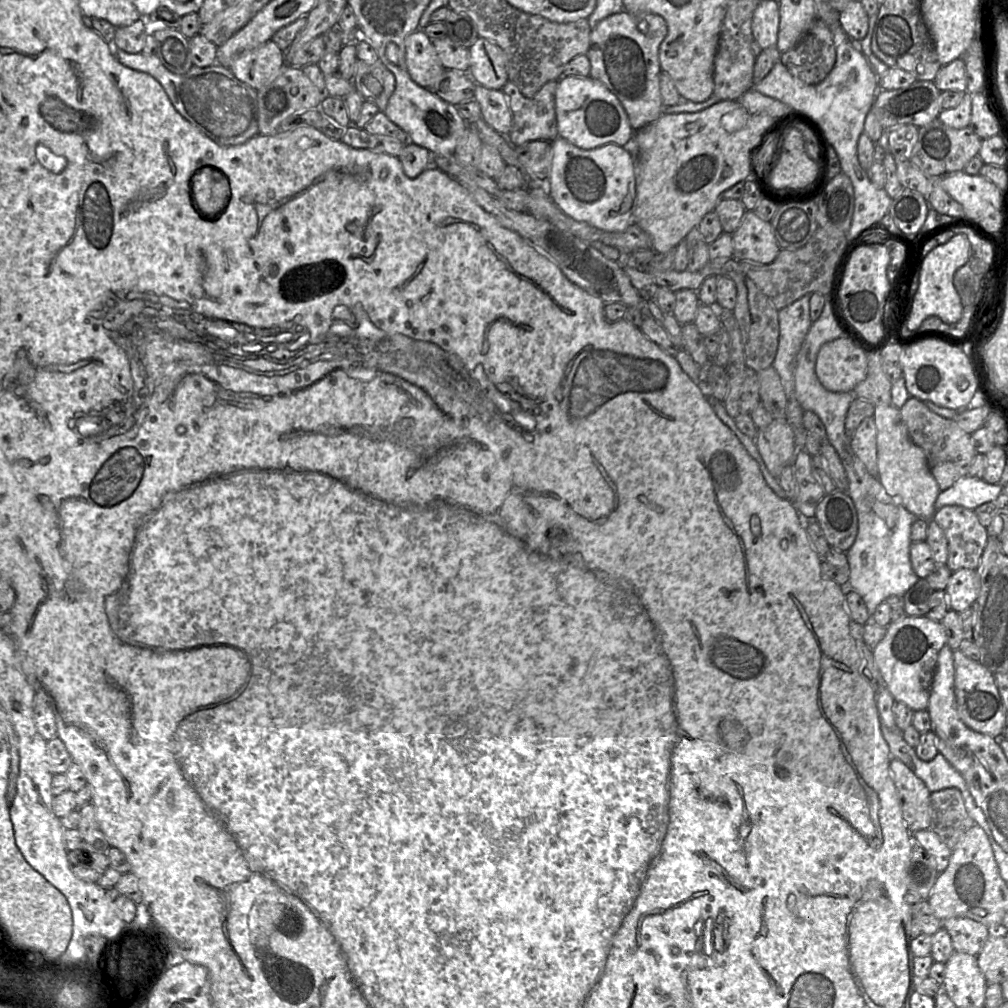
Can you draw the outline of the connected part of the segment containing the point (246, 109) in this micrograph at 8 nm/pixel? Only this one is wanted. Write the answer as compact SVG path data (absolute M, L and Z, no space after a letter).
M114 49L114 55L123 65L150 74L166 91L174 108L202 134L221 146L240 145L259 134L257 90L240 81L229 67L216 63L208 67L192 65L185 74L175 74L164 67L157 55L128 53Z

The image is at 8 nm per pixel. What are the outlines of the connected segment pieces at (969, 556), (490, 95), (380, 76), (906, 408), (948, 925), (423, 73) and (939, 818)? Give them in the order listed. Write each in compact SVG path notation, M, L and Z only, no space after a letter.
M959 505L937 509L932 518L944 531L947 539L947 567L951 572L959 569L977 570L989 538L974 510Z
M476 85L473 100L480 106L481 119L499 134L507 136L512 125L512 114L504 93Z
M357 59L353 89L384 112L395 89L395 77L380 60L367 64Z
M910 397L900 408L900 413L911 440L925 453L931 473L941 491L968 475L970 465L977 454L971 434L961 429L954 419L947 419L932 412L924 401L916 397Z
M960 917L944 920L943 928L949 933L955 951L976 957L992 932L980 922Z
M418 29L405 40L406 64L410 77L420 86L436 93L446 69L438 58L432 40Z
M956 788L931 792L930 802L930 829L952 850L964 833L977 824L967 813L961 792Z

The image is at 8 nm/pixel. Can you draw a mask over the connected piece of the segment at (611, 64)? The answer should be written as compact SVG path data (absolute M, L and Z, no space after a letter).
M626 11L613 14L595 25L591 30L586 56L590 62L589 77L603 85L619 100L625 110L632 129L638 130L656 121L663 113L659 90L659 47L667 35L666 21L654 13L631 15Z

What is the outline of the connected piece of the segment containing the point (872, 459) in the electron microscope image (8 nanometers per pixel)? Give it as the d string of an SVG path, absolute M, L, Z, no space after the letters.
M873 417L865 418L860 423L850 444L868 472L878 477L877 427Z

